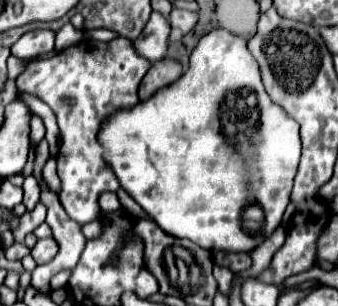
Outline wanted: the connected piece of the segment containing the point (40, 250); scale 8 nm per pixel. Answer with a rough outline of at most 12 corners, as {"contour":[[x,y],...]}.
{"contour":[[53,237],[39,239],[31,249],[37,265],[49,263],[57,253]]}

